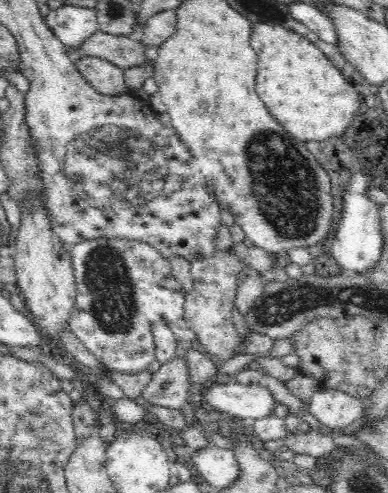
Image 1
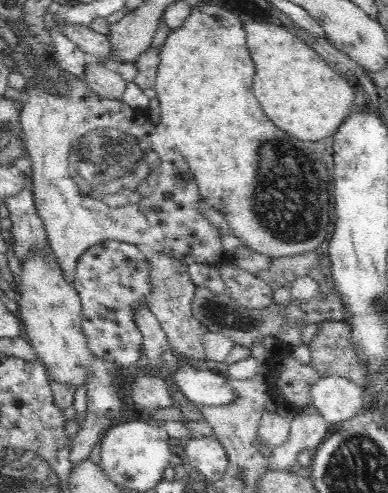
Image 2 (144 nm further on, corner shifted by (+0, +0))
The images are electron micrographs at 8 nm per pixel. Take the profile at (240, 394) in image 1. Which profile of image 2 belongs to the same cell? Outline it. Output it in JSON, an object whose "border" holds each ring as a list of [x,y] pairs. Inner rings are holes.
{"border":[[[180,362],[172,372],[172,384],[194,406],[204,404],[204,406],[220,408],[220,406],[232,406],[238,402],[238,398],[230,390],[228,378],[212,370],[196,368],[192,364]]]}

